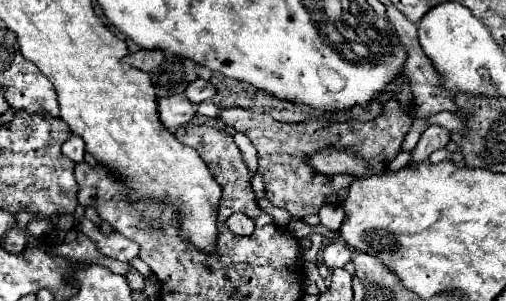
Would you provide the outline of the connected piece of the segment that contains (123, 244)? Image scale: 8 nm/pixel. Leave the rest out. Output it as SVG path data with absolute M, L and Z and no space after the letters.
M87 218L81 220L79 228L81 228L83 234L87 234L97 244L99 252L109 256L109 258L115 258L115 260L121 260L121 262L131 262L133 258L139 256L139 244L131 242L129 238L121 236L119 232L113 232L111 236L103 236L99 226L95 226Z

